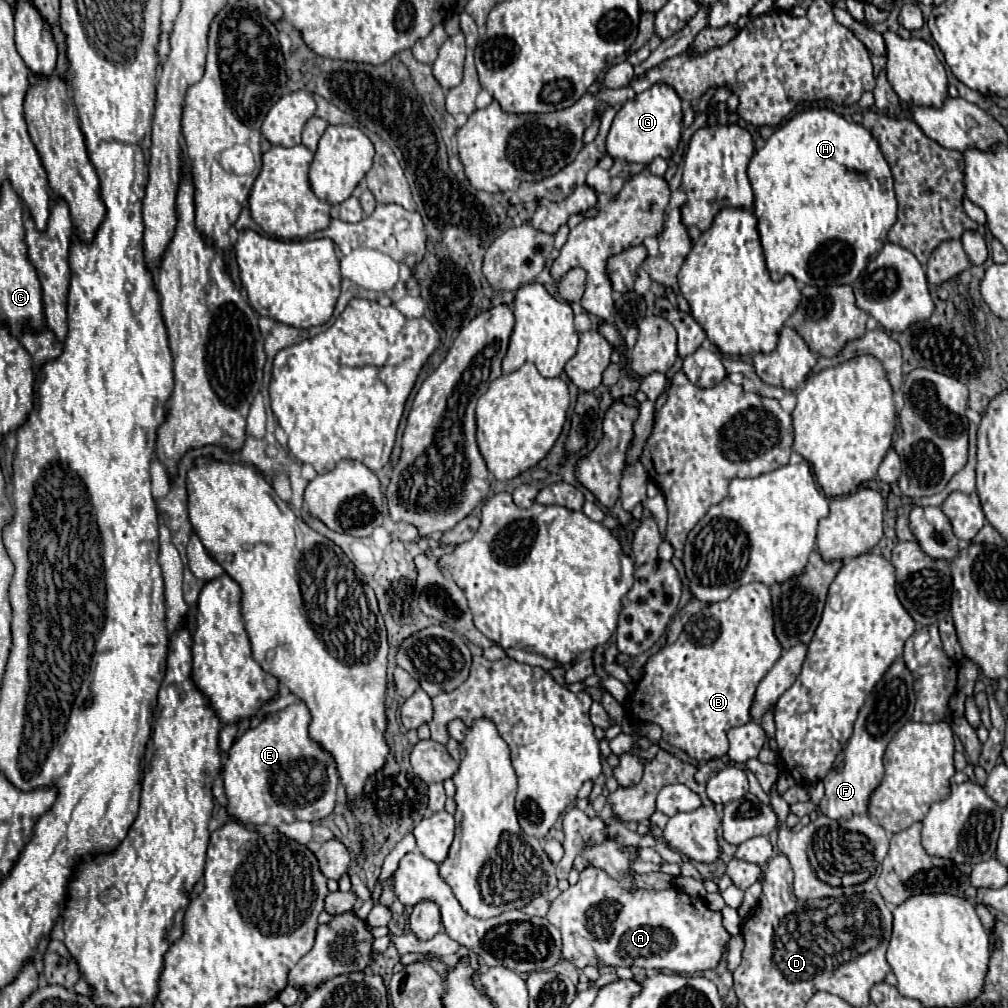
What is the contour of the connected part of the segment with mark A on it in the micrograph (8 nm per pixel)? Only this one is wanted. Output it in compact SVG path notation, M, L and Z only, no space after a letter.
M585 868L585 872L579 874L577 884L569 886L565 892L561 892L553 902L545 916L553 926L561 930L561 942L563 942L563 956L567 962L575 964L577 968L585 966L635 966L637 962L647 960L647 968L655 970L673 970L673 972L685 972L695 974L709 968L717 968L723 948L729 942L729 932L723 928L721 912L713 912L705 906L703 898L691 898L679 888L665 888L665 890L627 890L617 884L607 872L601 872L601 868Z

